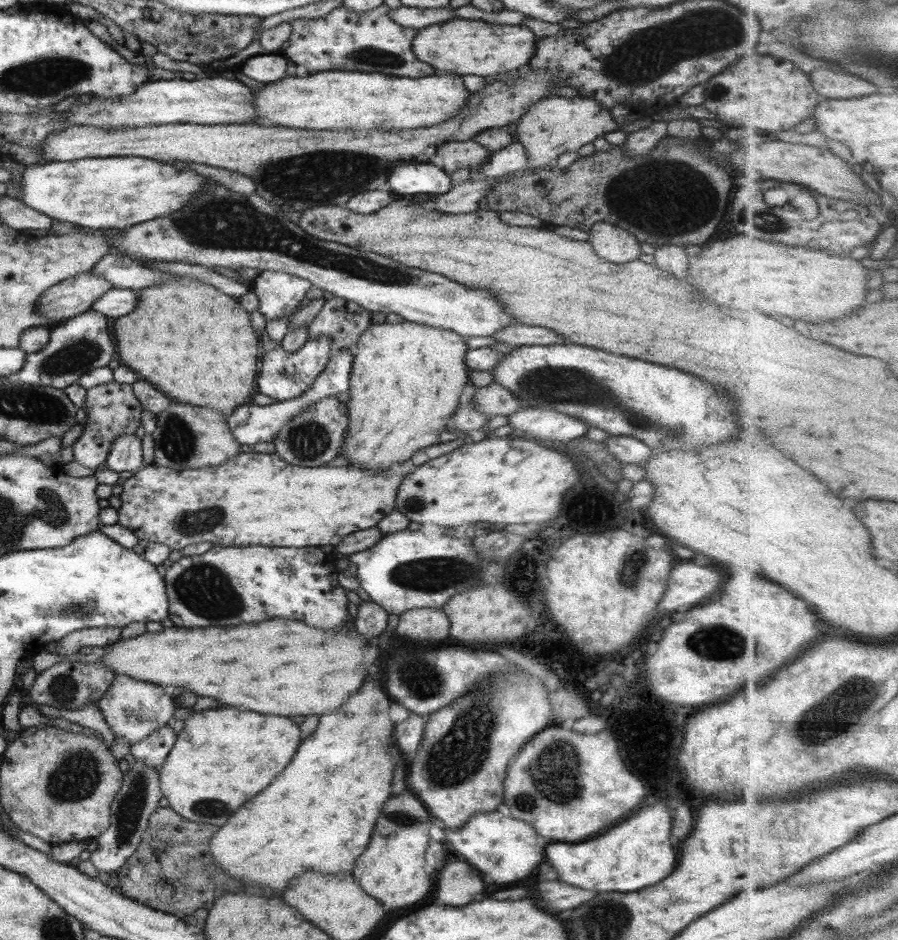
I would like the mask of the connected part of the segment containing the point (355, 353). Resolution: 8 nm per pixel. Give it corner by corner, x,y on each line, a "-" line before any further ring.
400,322
400,324
371,324
356,341
353,347
350,347
352,351
352,368
350,370
350,400
345,403
346,415
348,415
348,428
346,428
346,436
344,436
344,444
340,448
338,455
346,456
350,465
354,467
362,467
368,469
368,471
382,471
388,467
394,466
394,464
400,464
400,462
408,462
410,456
420,450
420,448
428,448
432,444
438,442
438,432
444,430
444,426
450,422
450,415
454,415
456,407
458,407
458,400
462,396
462,390
466,384
468,384
470,370
466,365
464,358
466,358
466,352
468,352
468,346
466,345
466,337
460,336
454,331
447,331
440,328
433,328
432,326
425,326
424,324
415,324
414,322

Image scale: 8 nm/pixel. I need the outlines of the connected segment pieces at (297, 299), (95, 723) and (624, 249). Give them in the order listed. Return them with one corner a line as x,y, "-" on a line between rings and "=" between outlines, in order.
263,270
253,278
251,290
258,295
258,310
267,320
281,320
306,302
306,292
314,285
285,272
=
90,704
78,710
68,708
56,708
48,705
38,705
40,708
40,714
53,718
64,718
68,722
74,722
74,724
80,724
84,728
90,728
95,732
100,732
105,741
112,743
115,739
114,733
110,731
110,725
106,723
102,711
97,704
=
598,221
590,228
588,236
588,242
596,254
614,264
638,260
643,252
640,250
640,242
630,232
608,222

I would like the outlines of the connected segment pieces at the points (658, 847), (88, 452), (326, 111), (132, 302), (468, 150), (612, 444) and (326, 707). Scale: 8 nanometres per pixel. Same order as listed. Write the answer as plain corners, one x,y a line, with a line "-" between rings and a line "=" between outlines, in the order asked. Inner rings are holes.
656,802
652,806
644,806
636,816
630,816
626,822
608,830
606,834
582,842
582,844
548,844
544,850
544,858
554,869
558,868
558,880
578,888
592,888
598,892
636,892
646,886
652,886
664,880
676,868
676,850
670,846
670,828
672,828
672,812
666,802
=
112,381
90,388
86,393
86,401
83,408
86,408
88,417
84,424
82,435
72,444
72,452
76,462
97,470
105,466
105,460
110,450
110,444
124,434
134,434
141,424
142,403
134,396
131,384
=
325,71
316,72
300,78
288,76
278,82
266,84
254,92
254,109
258,114
258,125
288,126
306,130
372,130
383,131
408,130
423,128
445,123
446,120
457,116
462,106
467,102
470,90
466,89
460,76
426,76
406,78
389,76
374,72
344,72
=
112,288
106,290
98,300
90,306
90,309
102,313
110,320
127,316
138,306
138,291
128,288
=
452,140
436,146
435,161
451,175
456,170
469,168
475,170
493,154
488,148
472,140
=
613,436
604,440
606,449
624,464
638,464
642,466
652,454
654,449
632,436
=
264,620
258,624
240,624
240,626
220,626
220,628
164,628
158,634
142,634
138,638
130,638
130,640
119,639
116,644
110,644
102,647
102,659
100,663
112,668
114,674
128,675
136,680
146,680
150,684
158,684
158,686
182,686
188,688
194,694
200,696
208,696
214,698
222,704
228,706
236,706
236,708
246,708
246,710
254,710
254,712
262,712
262,714
272,714
272,716
312,716
312,714
326,714
326,712
336,712
350,694
358,692
358,688
362,688
362,684
368,678
368,670
372,664
378,664
382,652
378,650
378,646
366,638
362,638
354,628
346,630
344,628
334,628
334,630
318,630
318,628
310,628
308,624
302,624
298,620

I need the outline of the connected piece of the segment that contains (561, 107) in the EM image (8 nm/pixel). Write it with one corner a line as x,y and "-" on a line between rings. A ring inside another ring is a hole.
559,95
538,98
535,104
516,123
518,140
526,153
526,169
537,169
551,166
563,152
577,152
584,144
594,142
596,138
606,136
608,132
619,130
612,117
611,110
600,105
590,97
564,97

